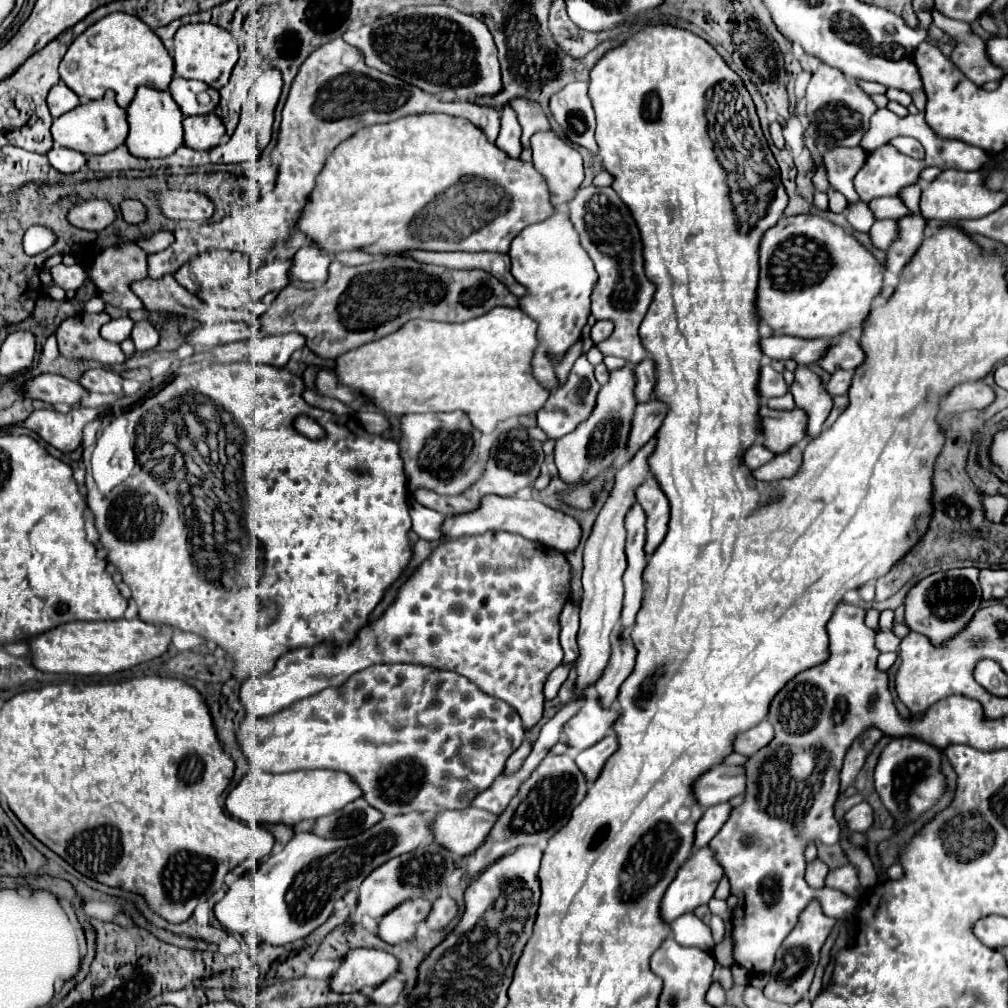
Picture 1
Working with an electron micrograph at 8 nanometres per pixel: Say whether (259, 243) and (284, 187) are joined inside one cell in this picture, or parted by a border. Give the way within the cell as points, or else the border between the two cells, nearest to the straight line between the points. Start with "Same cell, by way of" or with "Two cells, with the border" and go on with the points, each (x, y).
Same cell, by way of (265, 233), (277, 217)

